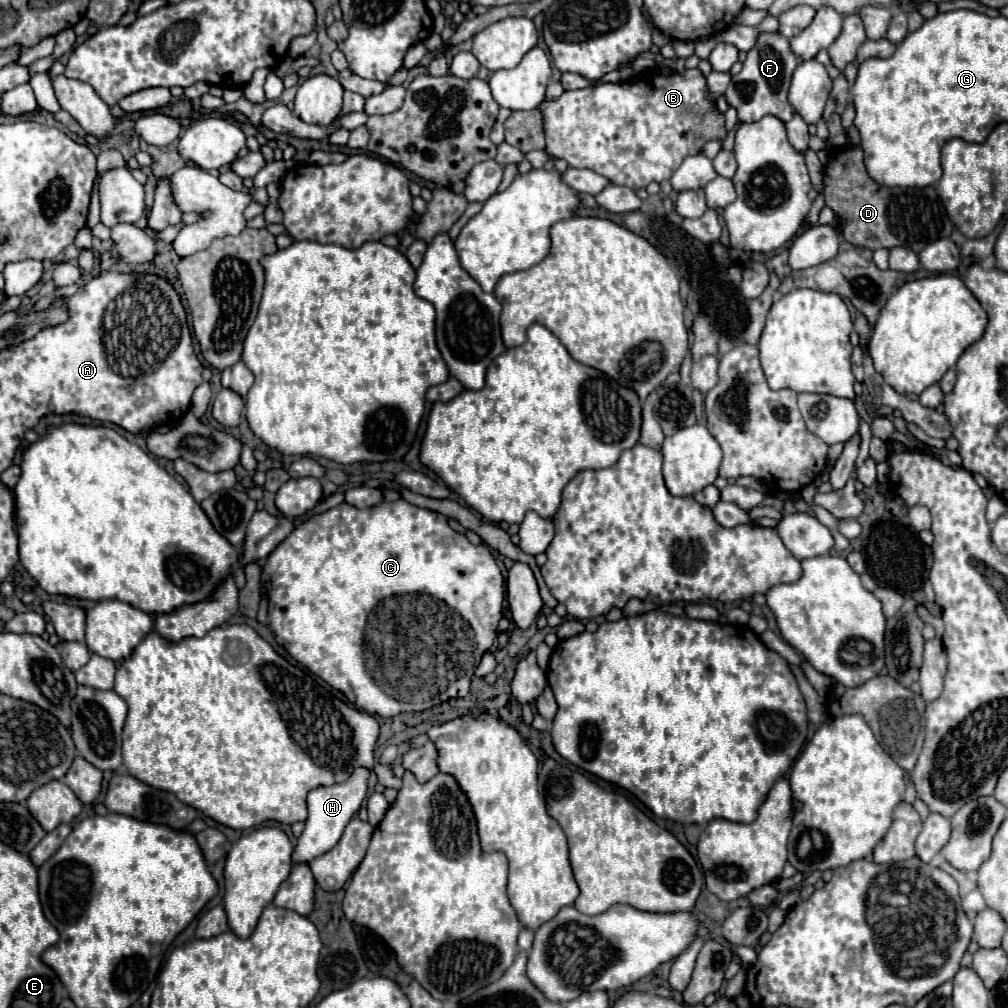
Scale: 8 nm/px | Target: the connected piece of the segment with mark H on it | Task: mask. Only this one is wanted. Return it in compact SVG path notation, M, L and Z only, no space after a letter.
M355 769L355 773L345 783L331 785L331 787L317 787L307 795L309 817L307 817L305 829L303 829L303 833L297 839L297 845L293 849L293 865L299 865L299 863L309 865L313 859L321 857L323 853L331 851L337 845L337 841L343 835L343 829L357 815L357 811L365 799L367 779L369 779L367 769Z

